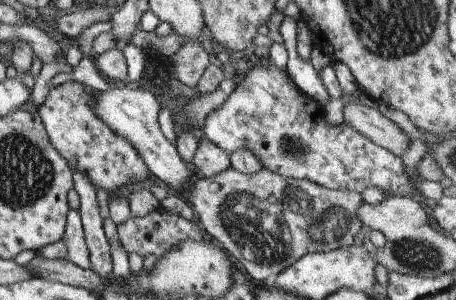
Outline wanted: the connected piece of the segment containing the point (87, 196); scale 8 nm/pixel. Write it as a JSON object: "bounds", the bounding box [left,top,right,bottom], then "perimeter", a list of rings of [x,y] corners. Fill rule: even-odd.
{"bounds":[72,173,111,277],"perimeter":[[[72,173],[72,179],[73,188],[80,202],[78,213],[91,263],[90,269],[99,276],[111,277],[111,258],[96,202],[96,188],[81,173]]]}

